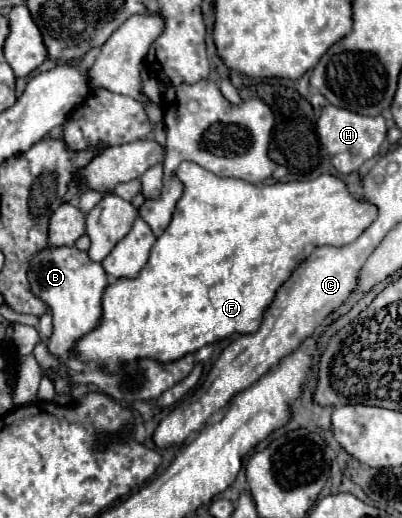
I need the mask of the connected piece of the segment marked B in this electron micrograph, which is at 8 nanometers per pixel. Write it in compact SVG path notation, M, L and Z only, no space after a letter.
M75 245L47 247L31 257L27 279L31 285L31 293L39 297L53 315L53 335L47 341L49 351L63 361L71 361L75 341L91 331L91 327L99 325L101 295L103 287L109 283L105 269L101 267L101 263L91 261L89 255L85 251L79 251Z

